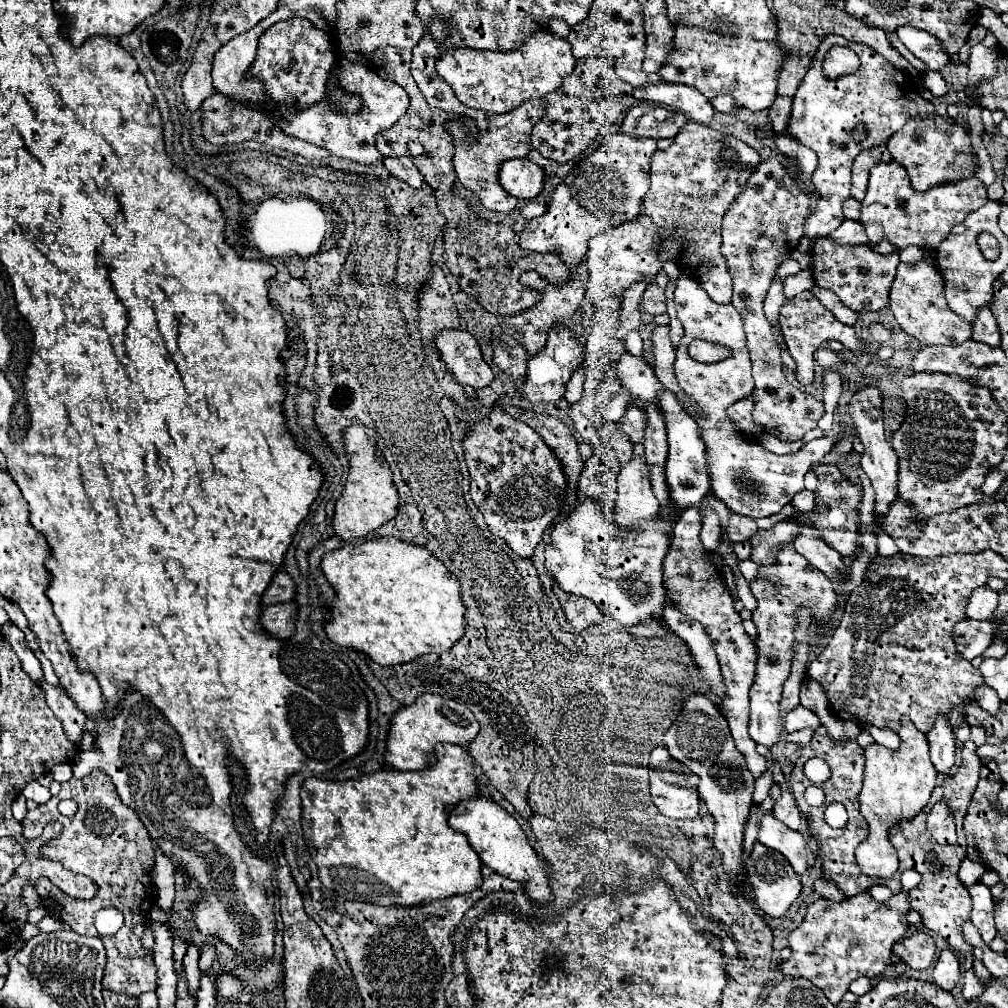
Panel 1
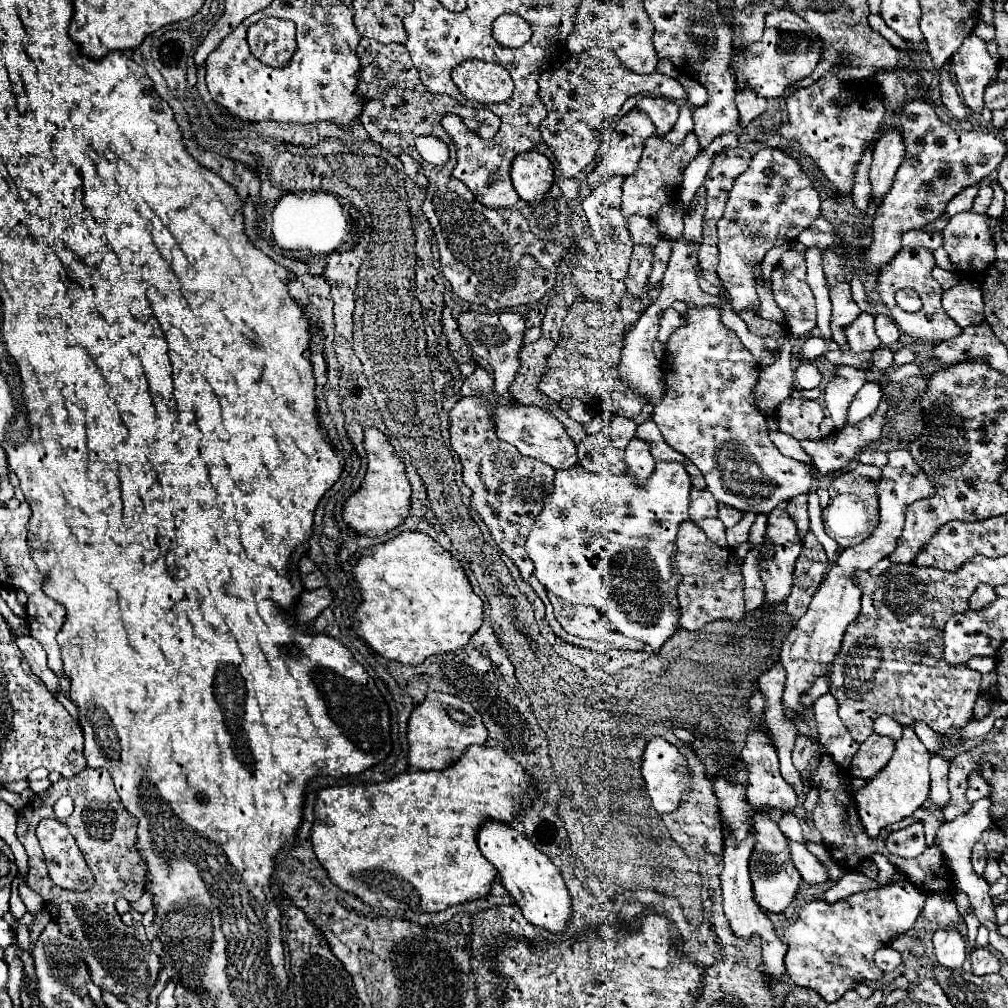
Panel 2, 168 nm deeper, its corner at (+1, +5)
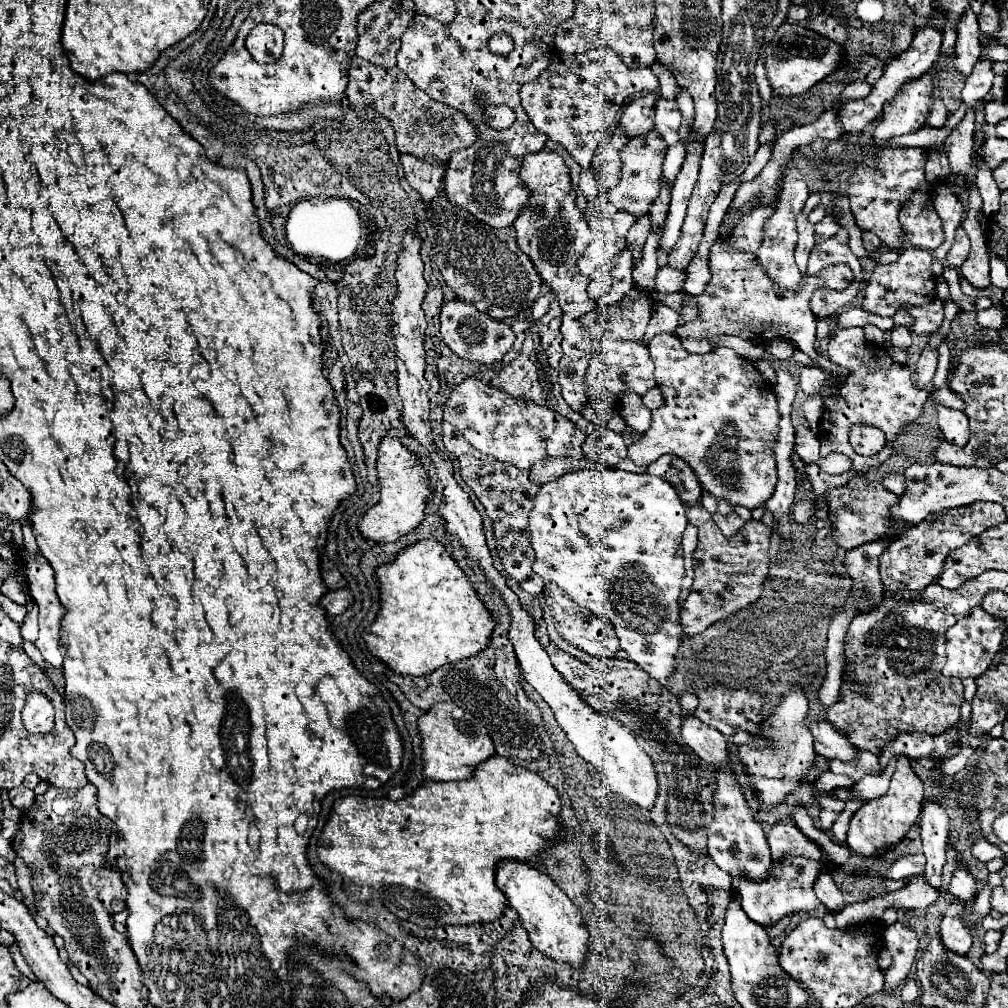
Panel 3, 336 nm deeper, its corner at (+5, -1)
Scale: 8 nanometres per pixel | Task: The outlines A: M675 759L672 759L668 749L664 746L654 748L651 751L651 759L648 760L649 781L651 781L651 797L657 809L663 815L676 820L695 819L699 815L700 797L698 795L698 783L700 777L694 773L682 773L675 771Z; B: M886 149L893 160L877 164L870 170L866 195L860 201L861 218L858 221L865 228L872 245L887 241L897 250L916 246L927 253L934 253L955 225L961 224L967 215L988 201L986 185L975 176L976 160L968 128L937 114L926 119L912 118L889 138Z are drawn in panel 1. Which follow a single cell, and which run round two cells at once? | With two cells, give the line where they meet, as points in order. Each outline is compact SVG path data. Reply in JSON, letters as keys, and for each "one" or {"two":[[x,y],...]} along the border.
{"A":"one","B":{"two":[[893,160],[904,168],[910,183],[921,191],[939,182],[974,176]]}}

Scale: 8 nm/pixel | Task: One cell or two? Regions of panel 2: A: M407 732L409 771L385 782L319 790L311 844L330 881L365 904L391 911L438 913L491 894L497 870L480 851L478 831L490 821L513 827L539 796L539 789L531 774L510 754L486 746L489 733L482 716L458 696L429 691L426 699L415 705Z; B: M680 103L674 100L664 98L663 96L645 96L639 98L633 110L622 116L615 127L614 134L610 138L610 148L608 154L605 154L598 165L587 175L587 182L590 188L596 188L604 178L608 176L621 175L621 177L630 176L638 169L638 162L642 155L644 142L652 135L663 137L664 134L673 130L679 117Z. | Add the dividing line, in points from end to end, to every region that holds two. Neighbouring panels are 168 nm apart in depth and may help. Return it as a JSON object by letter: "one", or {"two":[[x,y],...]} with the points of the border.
{"A":{"two":[[485,745],[472,744],[452,764],[443,769],[410,770]]},"B":{"two":[[635,108],[641,109],[647,115],[656,133]]}}

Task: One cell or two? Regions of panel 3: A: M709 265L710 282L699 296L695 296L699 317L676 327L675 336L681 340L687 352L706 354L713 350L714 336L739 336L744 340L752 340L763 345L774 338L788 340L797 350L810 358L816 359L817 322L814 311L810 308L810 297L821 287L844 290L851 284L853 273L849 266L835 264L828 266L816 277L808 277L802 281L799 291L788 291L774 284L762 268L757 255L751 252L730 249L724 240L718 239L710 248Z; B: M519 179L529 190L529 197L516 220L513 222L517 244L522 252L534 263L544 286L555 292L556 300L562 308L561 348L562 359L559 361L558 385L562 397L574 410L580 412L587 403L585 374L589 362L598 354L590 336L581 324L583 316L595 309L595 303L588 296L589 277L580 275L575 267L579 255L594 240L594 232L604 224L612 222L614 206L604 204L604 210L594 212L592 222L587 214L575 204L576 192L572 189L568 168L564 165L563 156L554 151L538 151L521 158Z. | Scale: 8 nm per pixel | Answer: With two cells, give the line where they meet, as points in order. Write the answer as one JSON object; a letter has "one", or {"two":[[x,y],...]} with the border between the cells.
{"A":"one","B":"one"}

